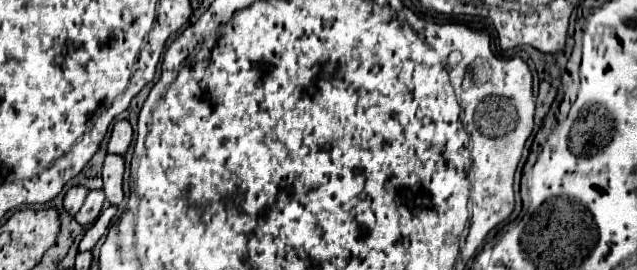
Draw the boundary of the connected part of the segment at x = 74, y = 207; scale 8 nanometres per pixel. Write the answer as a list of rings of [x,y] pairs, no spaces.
[[[71,187],[63,199],[63,209],[69,213],[69,215],[75,215],[81,205],[83,205],[83,199],[87,195],[87,189],[85,187]]]

